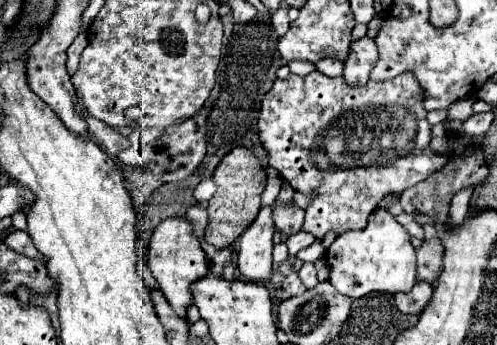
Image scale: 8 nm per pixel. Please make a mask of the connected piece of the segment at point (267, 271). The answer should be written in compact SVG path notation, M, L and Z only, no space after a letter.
M263 207L253 225L241 235L237 251L237 269L243 279L269 281L273 273L273 233L271 207Z

